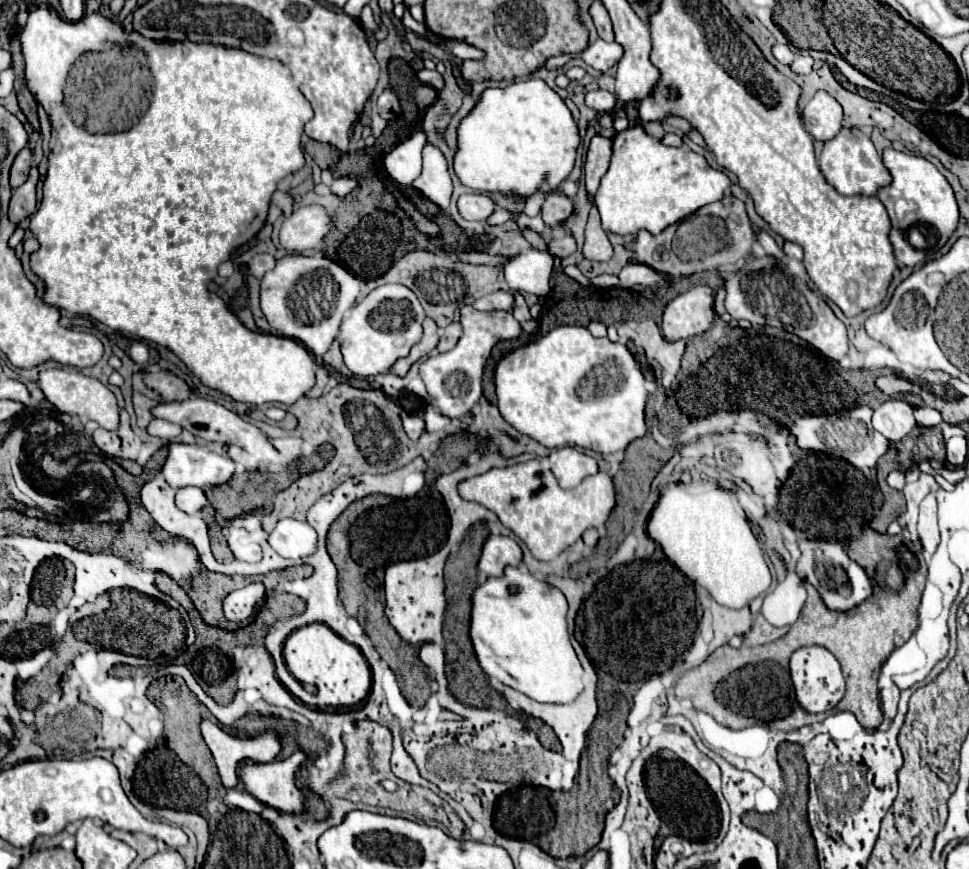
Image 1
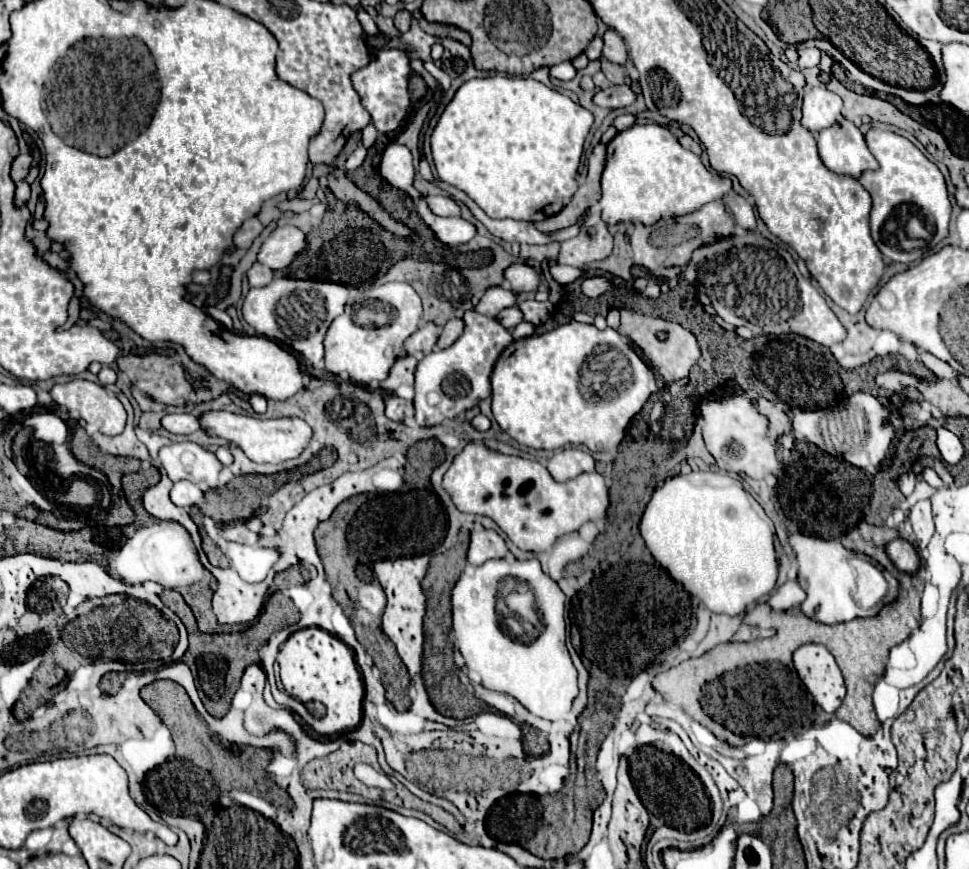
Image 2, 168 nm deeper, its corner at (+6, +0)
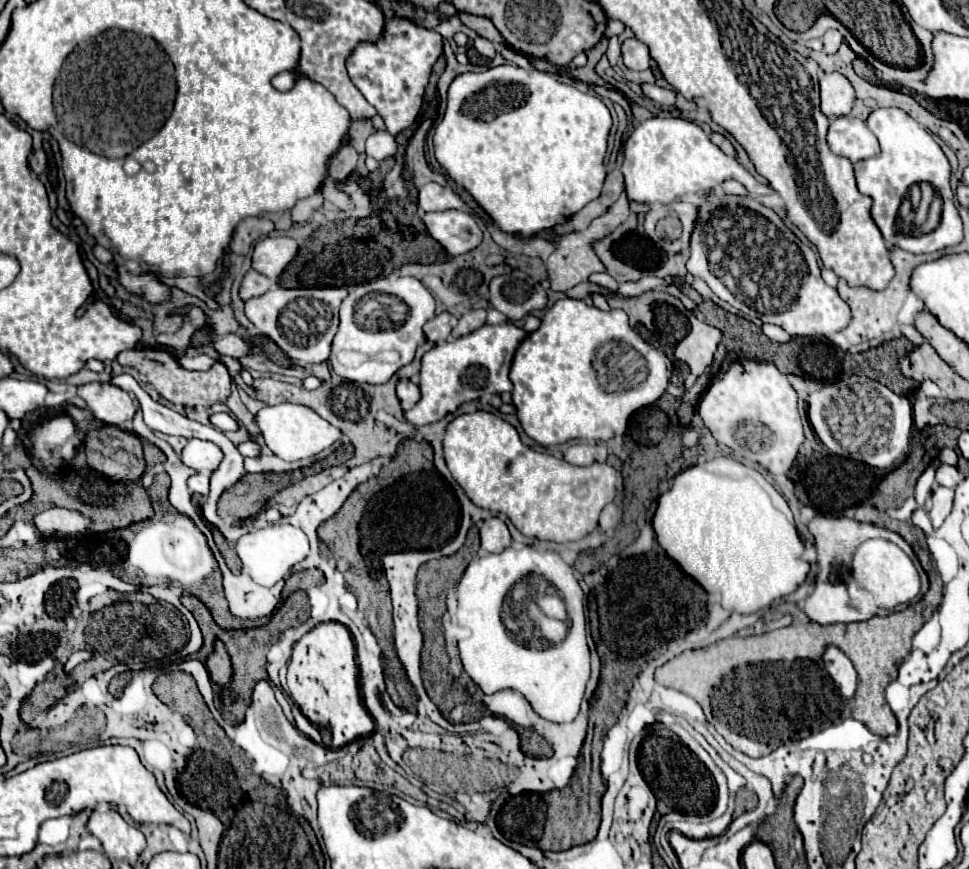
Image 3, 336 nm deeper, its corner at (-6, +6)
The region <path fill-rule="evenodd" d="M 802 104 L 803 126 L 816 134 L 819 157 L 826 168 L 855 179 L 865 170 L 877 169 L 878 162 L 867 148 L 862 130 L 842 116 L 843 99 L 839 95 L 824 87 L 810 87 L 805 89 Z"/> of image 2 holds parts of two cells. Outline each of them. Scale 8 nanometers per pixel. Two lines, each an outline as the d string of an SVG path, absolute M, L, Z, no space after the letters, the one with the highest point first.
M824 87L806 88L802 104L803 126L814 134L833 126L842 115L843 99Z
M840 115L837 122L816 134L818 153L826 168L857 179L865 170L875 170L878 162L871 154L862 130Z

